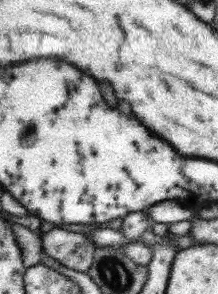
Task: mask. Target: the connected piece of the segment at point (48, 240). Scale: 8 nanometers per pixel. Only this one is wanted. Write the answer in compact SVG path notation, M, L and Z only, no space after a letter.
M57 228L44 235L42 246L52 259L60 261L62 265L88 273L94 265L94 253L98 245L88 233L72 233Z

